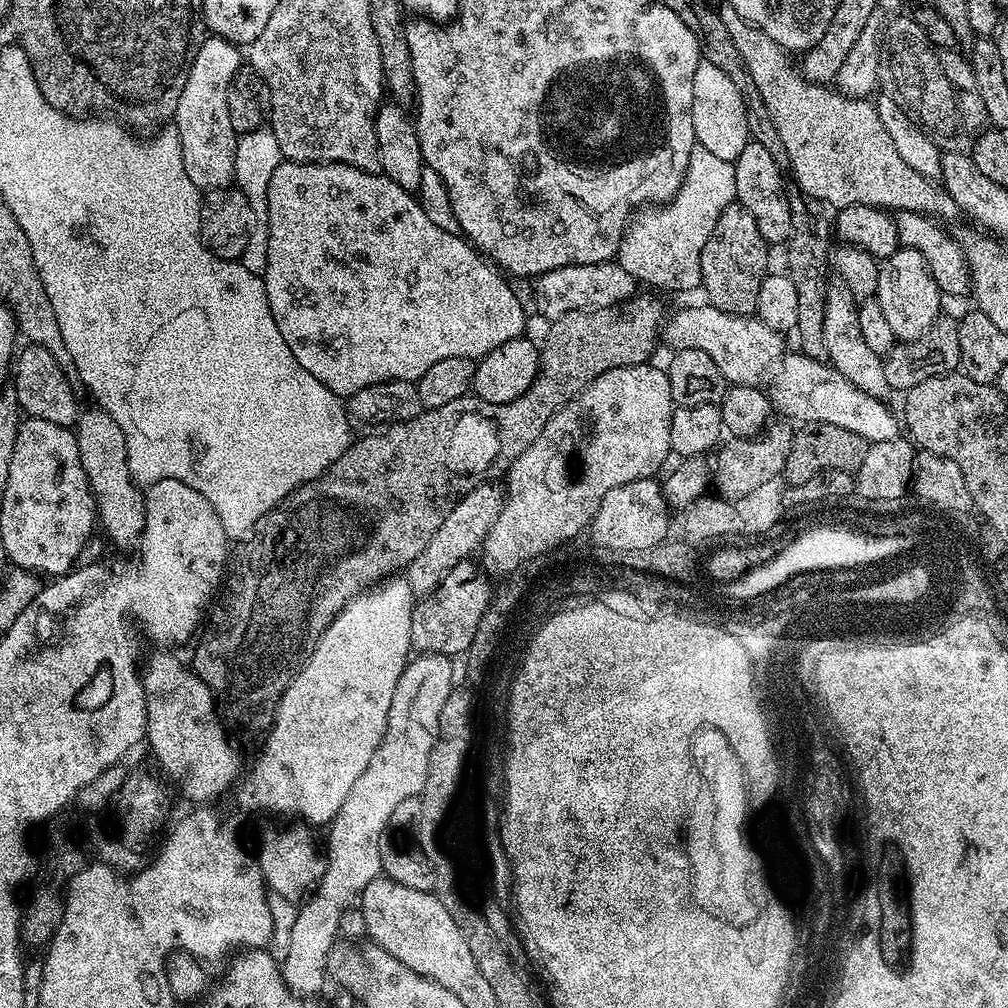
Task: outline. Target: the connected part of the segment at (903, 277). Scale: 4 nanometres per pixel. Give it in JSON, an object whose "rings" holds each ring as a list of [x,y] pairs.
{"rings":[[[901,246],[894,254],[879,261],[879,266],[875,298],[882,306],[886,319],[890,321],[897,341],[913,340],[926,334],[926,330],[930,330],[930,326],[942,314],[942,293],[924,265],[922,254]]]}

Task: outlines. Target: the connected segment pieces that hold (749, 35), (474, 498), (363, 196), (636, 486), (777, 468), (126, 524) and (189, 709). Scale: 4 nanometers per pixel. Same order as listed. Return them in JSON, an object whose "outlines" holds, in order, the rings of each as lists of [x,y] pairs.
{"outlines":[[[[724,2],[718,11],[746,70],[750,70],[750,78],[754,78],[754,86],[758,86],[758,94],[762,94],[762,102],[766,102],[774,130],[786,145],[786,154],[790,154],[791,179],[805,196],[820,204],[833,204],[836,210],[869,204],[896,212],[920,212],[941,221],[961,215],[945,187],[918,174],[899,156],[871,99],[845,96],[839,90],[807,80],[803,71],[792,65],[793,57],[786,49],[778,46],[770,34],[746,22],[734,6]]],[[[492,482],[480,484],[474,490],[470,490],[470,494],[462,497],[452,507],[450,514],[446,514],[446,522],[438,526],[438,532],[434,534],[434,538],[430,538],[426,550],[422,550],[422,554],[418,554],[418,558],[414,558],[414,562],[408,564],[406,579],[413,597],[429,596],[440,585],[444,575],[454,570],[454,566],[458,566],[458,562],[475,557],[481,551],[486,534],[504,505],[505,493],[501,489],[499,492],[496,487],[497,485]]],[[[284,160],[270,178],[266,231],[266,259],[263,261],[262,279],[278,334],[282,334],[286,346],[290,346],[290,354],[298,358],[302,367],[310,370],[318,382],[325,384],[341,398],[349,398],[371,384],[391,380],[415,382],[422,378],[422,374],[426,374],[426,370],[430,370],[430,366],[434,366],[434,362],[442,362],[442,358],[483,358],[490,350],[502,346],[502,342],[518,340],[525,335],[524,308],[515,290],[503,280],[505,277],[477,249],[471,247],[463,235],[434,226],[434,222],[426,218],[426,210],[419,199],[414,198],[413,193],[402,190],[398,182],[390,182],[386,175],[363,172],[349,164],[299,164],[293,160]]],[[[656,478],[626,482],[626,486],[614,486],[598,506],[590,525],[592,540],[608,552],[648,551],[669,539],[668,512],[670,505],[664,496],[661,481]]],[[[788,422],[776,423],[769,423],[761,435],[754,436],[751,440],[728,438],[715,449],[712,480],[715,491],[723,500],[741,502],[740,500],[754,495],[759,488],[766,487],[775,476],[779,477],[783,473],[786,454],[790,454],[794,428]]],[[[91,406],[79,413],[76,417],[74,431],[78,442],[78,454],[82,458],[82,470],[86,470],[88,484],[92,487],[92,495],[96,497],[96,511],[99,523],[104,524],[108,536],[120,548],[128,548],[139,541],[144,532],[144,492],[134,483],[128,465],[126,454],[126,434],[122,434],[122,426],[110,418],[104,409],[99,406]]],[[[156,654],[142,666],[141,680],[147,708],[146,744],[149,744],[161,768],[180,780],[184,792],[197,805],[204,806],[208,800],[216,800],[228,787],[241,777],[242,758],[237,748],[230,742],[225,728],[216,718],[218,702],[204,680],[187,668],[172,654]]]]}

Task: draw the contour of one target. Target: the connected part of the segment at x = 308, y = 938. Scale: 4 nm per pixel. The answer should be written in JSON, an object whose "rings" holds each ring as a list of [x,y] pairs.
{"rings":[[[433,652],[409,659],[394,686],[384,737],[374,750],[362,778],[355,780],[338,814],[327,827],[323,878],[298,909],[284,956],[286,962],[281,963],[284,984],[302,998],[320,994],[318,992],[326,981],[329,950],[340,934],[342,914],[355,907],[366,886],[374,877],[381,875],[380,846],[392,814],[404,800],[423,793],[430,766],[430,750],[434,748],[438,734],[438,716],[454,687],[451,668],[449,657]]]}

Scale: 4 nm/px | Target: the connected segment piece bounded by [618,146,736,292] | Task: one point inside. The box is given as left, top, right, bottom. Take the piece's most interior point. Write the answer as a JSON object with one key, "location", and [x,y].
{"location":[663,245]}

